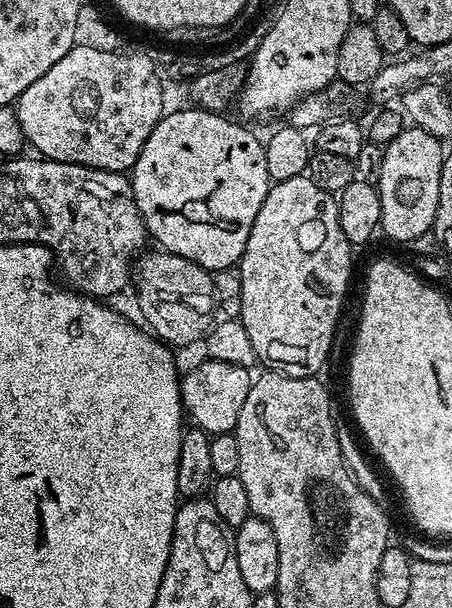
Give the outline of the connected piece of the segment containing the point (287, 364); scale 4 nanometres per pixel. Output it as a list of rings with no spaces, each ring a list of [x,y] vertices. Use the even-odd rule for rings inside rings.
[[[307,174],[290,177],[290,181],[272,183],[266,193],[266,201],[262,201],[262,209],[258,209],[258,217],[254,217],[254,225],[250,225],[250,237],[246,237],[246,249],[242,253],[240,262],[240,276],[242,277],[242,309],[240,323],[250,336],[250,345],[254,345],[257,360],[270,371],[280,375],[289,375],[299,379],[311,379],[319,376],[328,354],[332,351],[332,338],[336,335],[336,322],[340,319],[340,310],[344,307],[344,298],[348,295],[348,282],[352,279],[352,254],[354,248],[346,241],[346,233],[342,233],[342,225],[338,225],[337,196],[331,191],[323,191]]]

